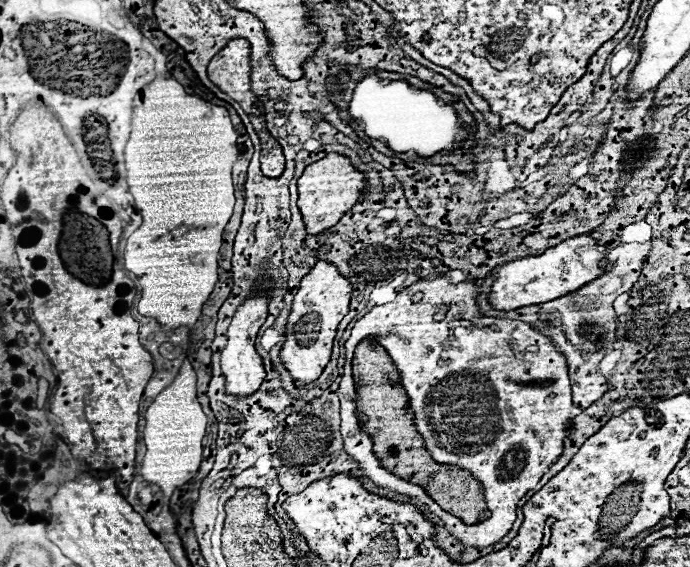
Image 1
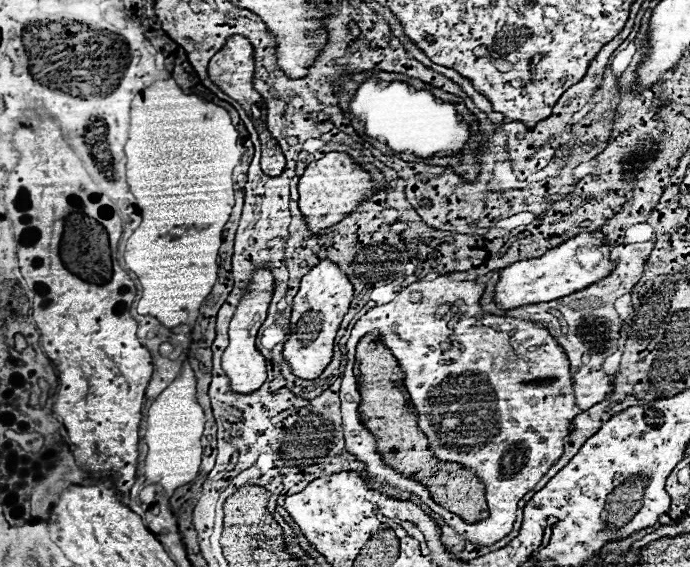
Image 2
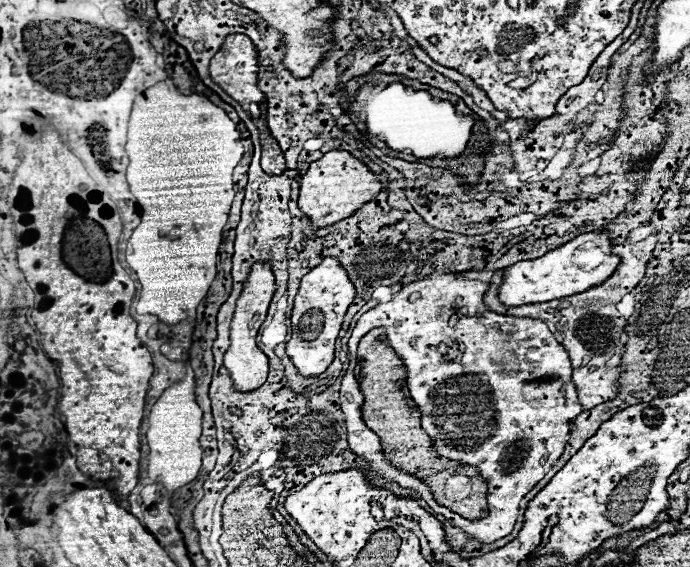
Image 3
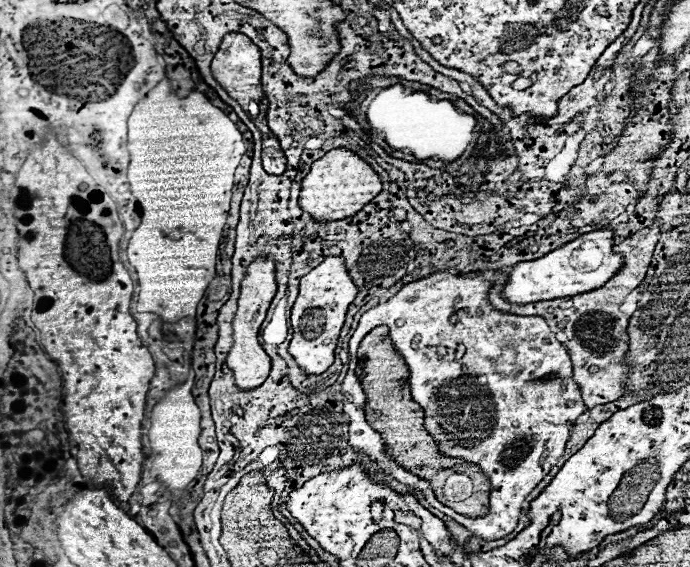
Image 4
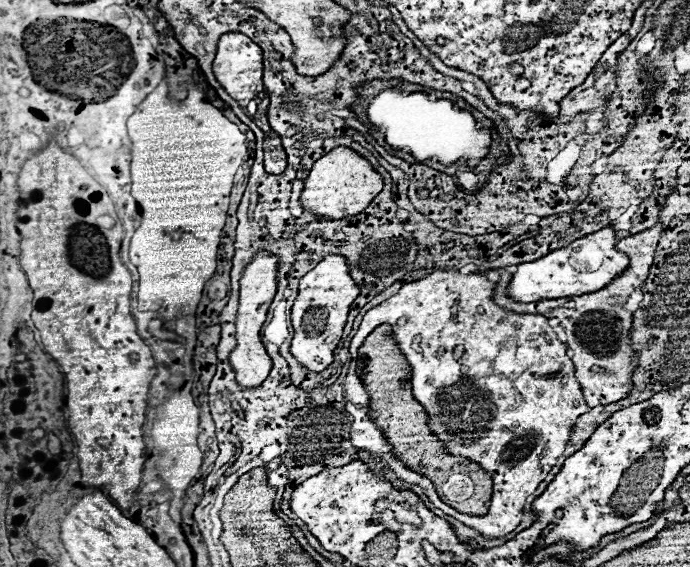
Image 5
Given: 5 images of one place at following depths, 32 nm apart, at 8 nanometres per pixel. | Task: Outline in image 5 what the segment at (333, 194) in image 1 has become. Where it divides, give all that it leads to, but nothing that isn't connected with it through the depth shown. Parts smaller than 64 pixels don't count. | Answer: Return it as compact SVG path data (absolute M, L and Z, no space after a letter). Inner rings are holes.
M338 146L314 162L308 178L304 180L300 204L306 210L312 210L316 216L340 220L360 214L360 210L364 210L382 190L382 184L382 176L370 166L368 160L346 146Z

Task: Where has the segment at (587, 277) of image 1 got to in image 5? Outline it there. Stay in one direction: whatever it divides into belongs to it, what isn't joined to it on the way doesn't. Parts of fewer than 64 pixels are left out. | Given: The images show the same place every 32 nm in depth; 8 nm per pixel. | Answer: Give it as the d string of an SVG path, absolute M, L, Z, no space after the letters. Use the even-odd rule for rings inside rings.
M602 228L598 232L574 240L570 246L546 254L544 258L538 258L534 262L522 262L518 264L518 270L512 274L506 294L516 302L538 302L540 298L554 300L600 290L608 282L612 282L618 274L622 274L628 266L626 254L614 250L614 246L616 246L614 230Z

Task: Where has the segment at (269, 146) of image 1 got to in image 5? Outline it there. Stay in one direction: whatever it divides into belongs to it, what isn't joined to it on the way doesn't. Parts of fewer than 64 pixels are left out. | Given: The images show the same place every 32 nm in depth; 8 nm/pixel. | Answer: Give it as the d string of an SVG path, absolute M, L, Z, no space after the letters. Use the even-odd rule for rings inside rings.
M266 132L264 138L264 168L268 174L282 174L286 170L286 152L274 132Z

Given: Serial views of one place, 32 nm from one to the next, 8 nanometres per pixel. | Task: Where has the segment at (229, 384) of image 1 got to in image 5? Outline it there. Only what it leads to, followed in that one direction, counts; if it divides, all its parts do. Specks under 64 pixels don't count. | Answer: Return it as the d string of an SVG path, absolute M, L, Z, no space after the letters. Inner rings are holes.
M258 252L252 262L246 266L240 278L240 306L238 306L238 316L236 316L236 348L230 352L228 362L234 368L236 382L242 388L254 388L260 386L272 368L272 360L266 354L262 340L260 340L260 330L266 320L266 312L272 304L272 298L276 294L276 266L278 258L268 254L268 252Z

